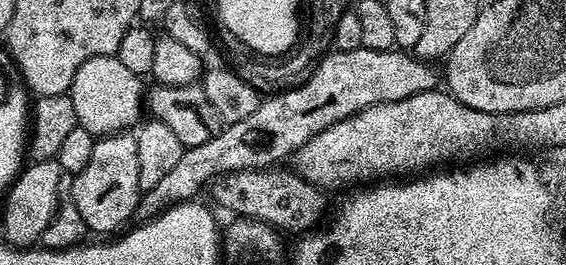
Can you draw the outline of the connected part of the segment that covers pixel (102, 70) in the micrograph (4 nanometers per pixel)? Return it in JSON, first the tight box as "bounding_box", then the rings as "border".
{"bounding_box":[68,55,144,138],"border":[[[117,55],[88,58],[88,62],[76,70],[76,78],[72,78],[68,93],[72,106],[76,106],[79,125],[87,128],[95,138],[133,129],[144,112],[142,83],[140,77],[118,60]]]}

